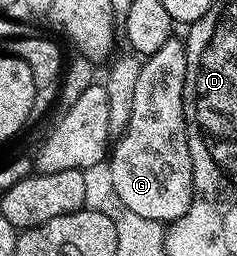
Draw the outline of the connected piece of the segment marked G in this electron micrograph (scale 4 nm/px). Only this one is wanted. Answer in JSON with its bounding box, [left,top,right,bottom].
[107,37,193,225]

